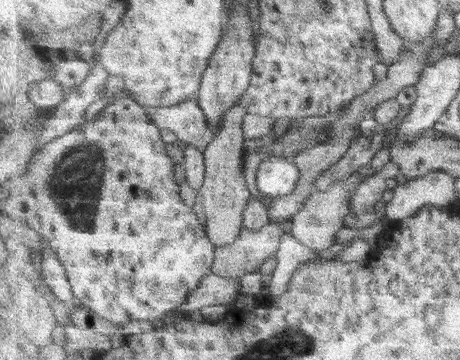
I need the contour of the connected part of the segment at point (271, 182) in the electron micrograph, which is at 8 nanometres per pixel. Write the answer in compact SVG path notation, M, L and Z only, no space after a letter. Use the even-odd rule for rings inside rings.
M273 155L258 169L257 190L273 200L293 194L299 180L300 169L293 160Z

